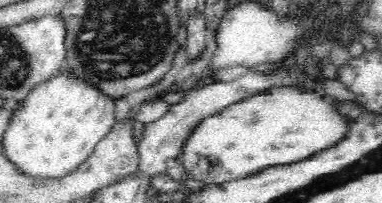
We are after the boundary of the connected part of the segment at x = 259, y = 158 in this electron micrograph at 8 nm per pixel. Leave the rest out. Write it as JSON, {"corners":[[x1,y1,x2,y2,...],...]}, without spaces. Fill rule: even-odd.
{"corners":[[275,85,263,94,241,100,201,121,179,158,193,172,195,180,212,185,247,178,267,167,305,160,348,135,351,128,348,116,327,98,296,85,281,88,283,90]]}

